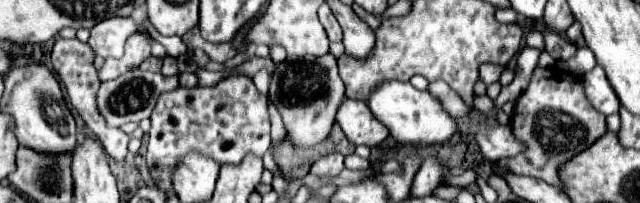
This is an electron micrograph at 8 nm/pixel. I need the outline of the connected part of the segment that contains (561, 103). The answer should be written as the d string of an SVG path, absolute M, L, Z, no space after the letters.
M558 66L534 70L528 88L516 100L510 120L512 132L520 142L526 144L526 152L500 160L500 164L514 174L534 176L552 186L560 186L558 166L606 134L604 124L604 114L590 106L580 76L564 72Z

